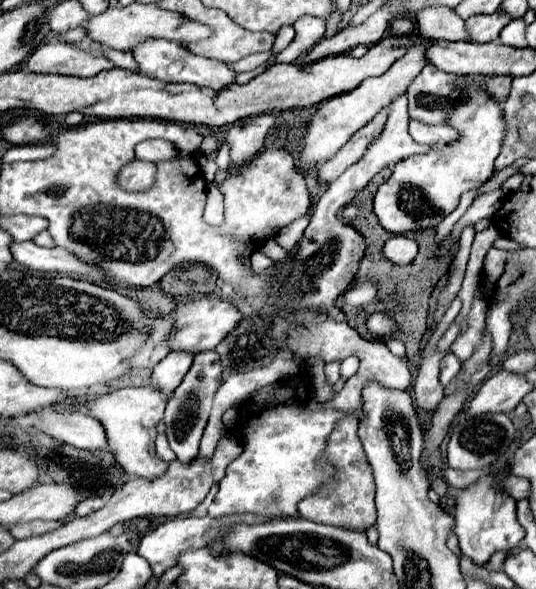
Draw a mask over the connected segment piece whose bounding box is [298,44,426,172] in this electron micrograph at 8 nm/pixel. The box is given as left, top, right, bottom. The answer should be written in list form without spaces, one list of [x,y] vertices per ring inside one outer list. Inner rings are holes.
[[[414,44],[408,48],[406,56],[402,60],[398,60],[386,74],[382,74],[378,78],[368,78],[356,90],[350,90],[340,96],[324,100],[308,122],[304,146],[298,154],[298,168],[302,172],[310,172],[310,170],[318,168],[320,164],[328,162],[350,140],[350,136],[354,132],[364,128],[364,124],[368,124],[368,120],[372,120],[372,116],[376,116],[376,112],[380,112],[380,108],[390,106],[392,100],[402,96],[406,92],[406,88],[410,86],[410,82],[414,80],[414,76],[420,74],[420,70],[426,66],[424,54],[426,54],[424,48],[420,44]]]

